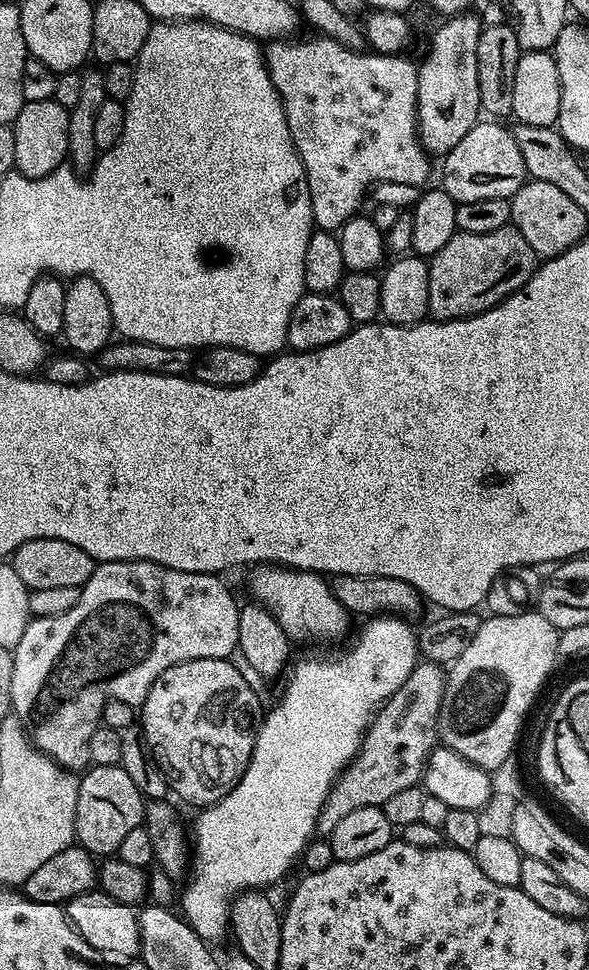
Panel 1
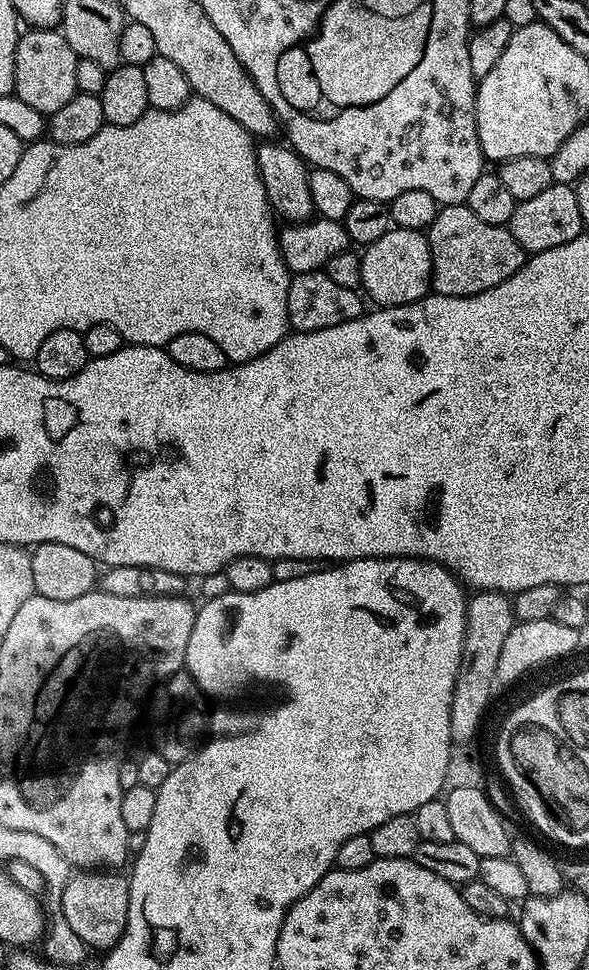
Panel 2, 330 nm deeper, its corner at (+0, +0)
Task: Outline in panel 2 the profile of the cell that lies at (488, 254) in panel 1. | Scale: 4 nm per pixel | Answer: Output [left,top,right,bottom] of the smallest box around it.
[426,203,526,296]

